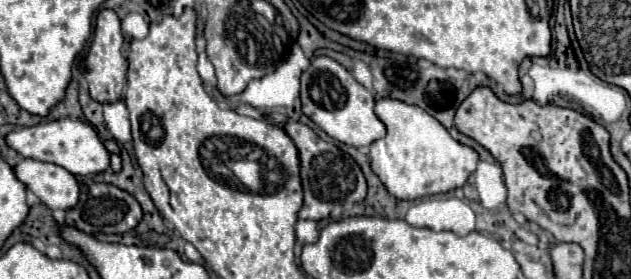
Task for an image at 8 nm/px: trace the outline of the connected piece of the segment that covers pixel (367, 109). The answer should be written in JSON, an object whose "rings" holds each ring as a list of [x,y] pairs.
{"rings":[[[315,56],[311,66],[301,74],[301,102],[303,112],[331,138],[351,144],[355,148],[369,146],[385,136],[385,124],[377,118],[373,94],[359,84],[349,70],[327,56]]]}

